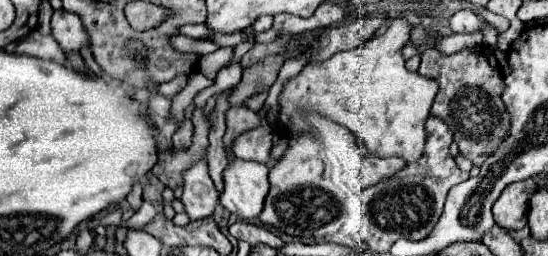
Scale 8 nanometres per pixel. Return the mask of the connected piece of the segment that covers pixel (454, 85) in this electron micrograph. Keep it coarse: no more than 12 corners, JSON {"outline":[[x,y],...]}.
{"outline":[[482,44],[422,54],[432,114],[482,166],[506,136],[502,72]]}

